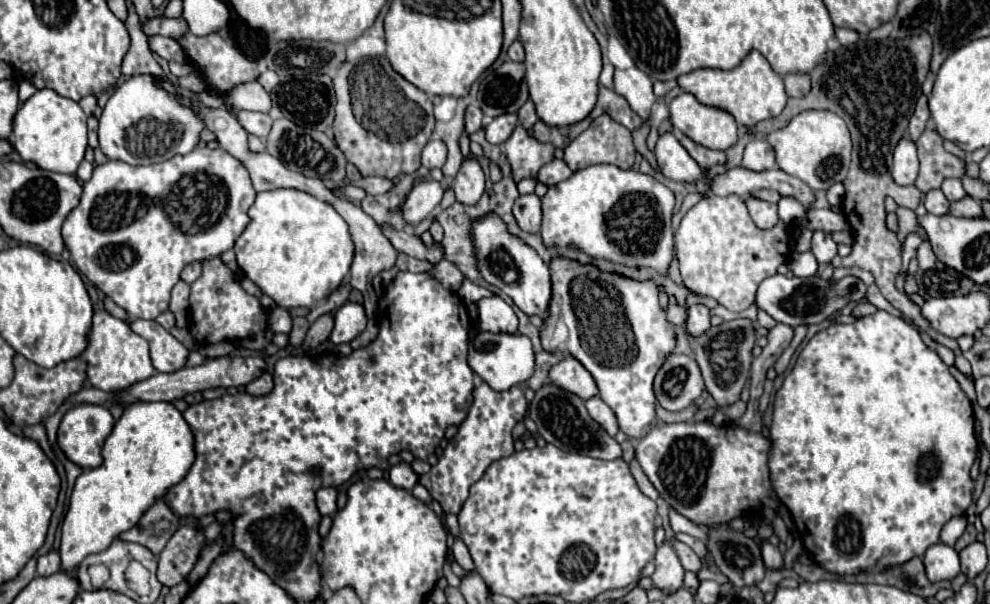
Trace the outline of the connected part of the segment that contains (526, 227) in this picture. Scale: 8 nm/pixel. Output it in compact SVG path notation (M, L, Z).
M531 193L531 195L521 195L515 201L513 215L519 223L519 227L527 233L539 233L541 227L541 199Z

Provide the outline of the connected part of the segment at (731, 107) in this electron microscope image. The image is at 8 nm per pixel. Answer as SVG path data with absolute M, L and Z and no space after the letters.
M749 51L741 65L731 71L723 69L695 69L677 79L679 87L693 93L701 103L729 111L741 127L753 127L763 119L779 115L787 103L783 77L771 69L767 59L759 51Z

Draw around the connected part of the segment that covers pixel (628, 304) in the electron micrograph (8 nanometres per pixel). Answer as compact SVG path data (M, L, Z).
M553 257L549 269L551 301L539 329L543 349L575 357L593 375L599 397L619 419L619 429L643 437L655 419L653 377L675 349L675 325L667 321L655 283L607 273L567 257Z

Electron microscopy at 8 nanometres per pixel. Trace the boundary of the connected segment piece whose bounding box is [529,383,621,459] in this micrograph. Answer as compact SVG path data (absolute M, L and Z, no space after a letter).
M551 383L543 385L533 401L529 403L529 417L535 421L539 435L563 449L563 451L571 451L571 453L579 453L579 455L591 455L595 459L617 459L621 457L621 445L615 441L615 437L607 435L607 431L589 417L587 409L585 409L585 401L579 399L577 395L563 391Z

